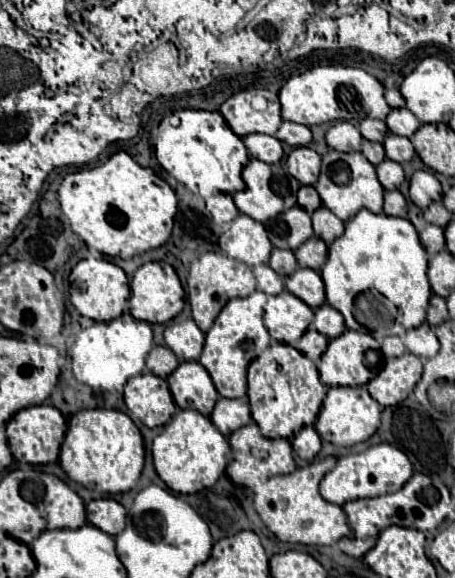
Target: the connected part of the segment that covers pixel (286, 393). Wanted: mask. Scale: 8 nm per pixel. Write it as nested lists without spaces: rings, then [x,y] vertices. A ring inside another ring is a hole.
[[[271,344],[247,370],[247,398],[251,416],[265,438],[293,438],[301,428],[311,426],[323,400],[323,386],[315,364],[287,344]]]

